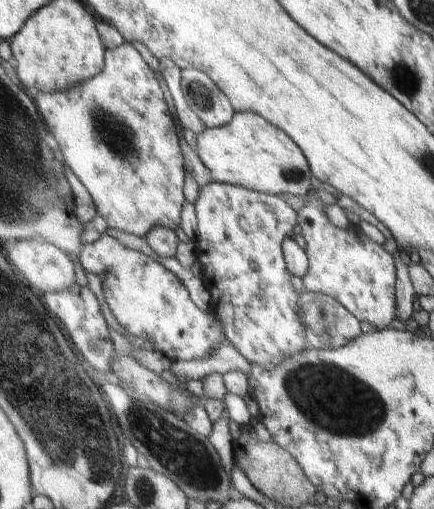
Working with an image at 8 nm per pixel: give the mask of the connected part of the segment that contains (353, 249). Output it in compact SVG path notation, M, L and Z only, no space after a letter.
M313 197L299 209L300 219L298 225L306 239L306 252L310 261L307 275L303 277L303 287L307 291L319 292L338 299L353 315L361 321L371 324L378 330L387 330L400 326L398 319L397 297L397 258L389 253L385 245L378 245L355 225L349 228L340 228L333 225L325 215L324 204Z

